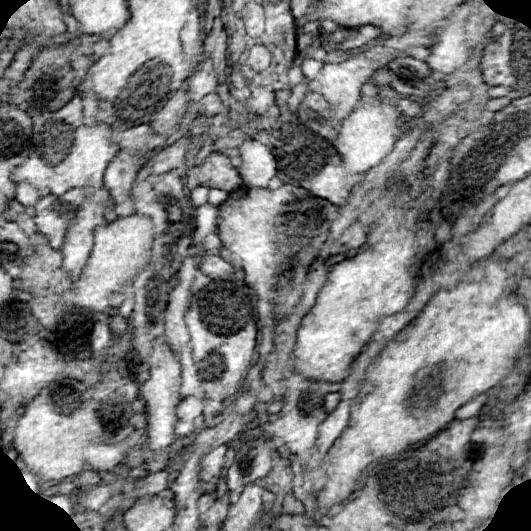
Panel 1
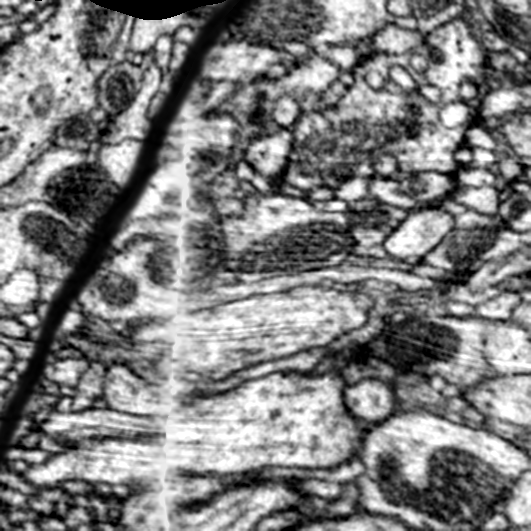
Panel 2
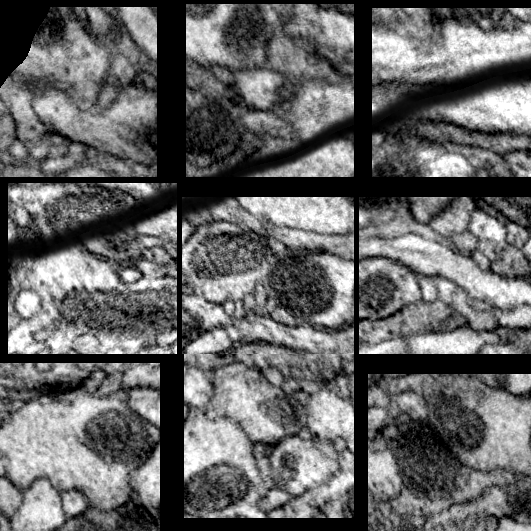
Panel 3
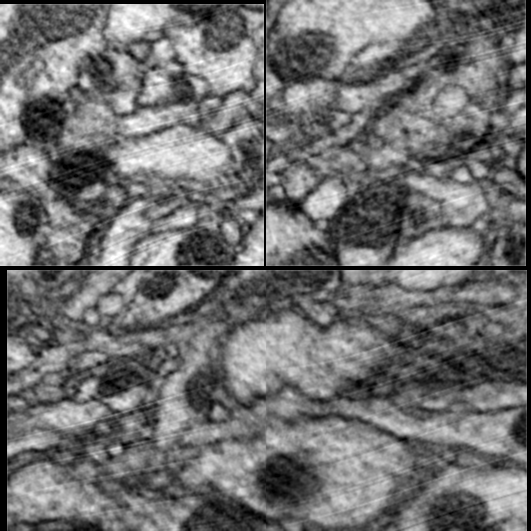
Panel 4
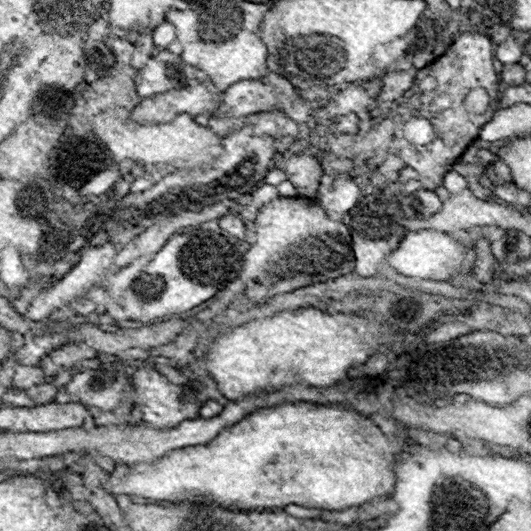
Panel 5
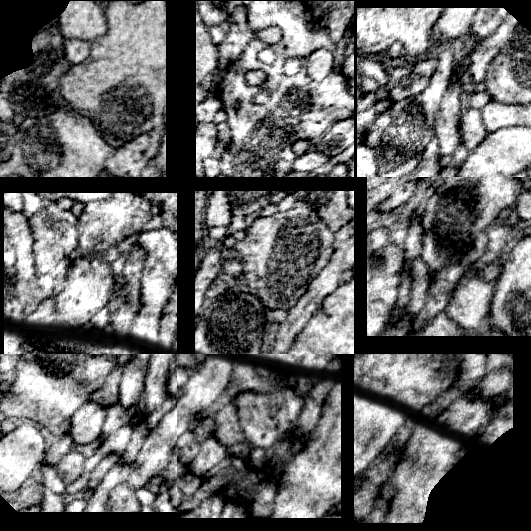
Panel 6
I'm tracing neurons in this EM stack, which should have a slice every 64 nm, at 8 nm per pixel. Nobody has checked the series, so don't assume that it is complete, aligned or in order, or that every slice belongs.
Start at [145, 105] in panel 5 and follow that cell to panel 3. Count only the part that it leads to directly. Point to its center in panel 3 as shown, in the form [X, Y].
[264, 411]

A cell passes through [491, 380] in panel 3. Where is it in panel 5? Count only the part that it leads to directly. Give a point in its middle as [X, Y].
[35, 269]

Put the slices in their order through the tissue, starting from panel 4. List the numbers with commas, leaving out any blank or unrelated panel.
4, 1, 5, 2, 6, 3

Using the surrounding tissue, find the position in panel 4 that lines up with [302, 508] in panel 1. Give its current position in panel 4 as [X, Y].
[124, 463]

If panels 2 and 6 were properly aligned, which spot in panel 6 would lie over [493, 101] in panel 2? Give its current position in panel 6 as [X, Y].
[338, 28]

